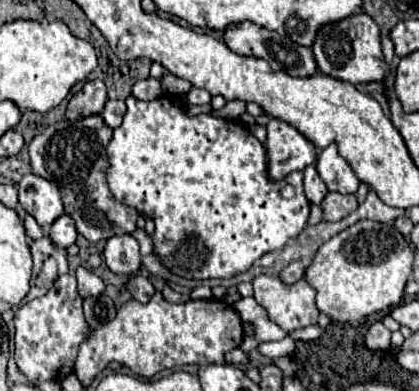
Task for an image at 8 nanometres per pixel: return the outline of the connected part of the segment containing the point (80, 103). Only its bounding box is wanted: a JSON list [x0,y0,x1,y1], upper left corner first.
[65,79,107,121]

